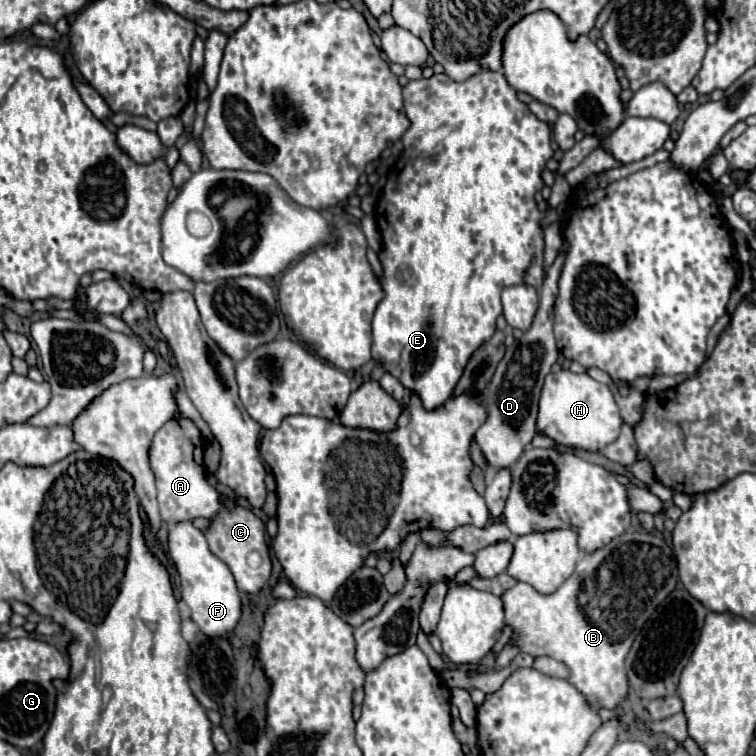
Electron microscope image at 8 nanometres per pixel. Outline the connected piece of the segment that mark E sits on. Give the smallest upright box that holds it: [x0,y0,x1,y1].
[372,71,552,411]

